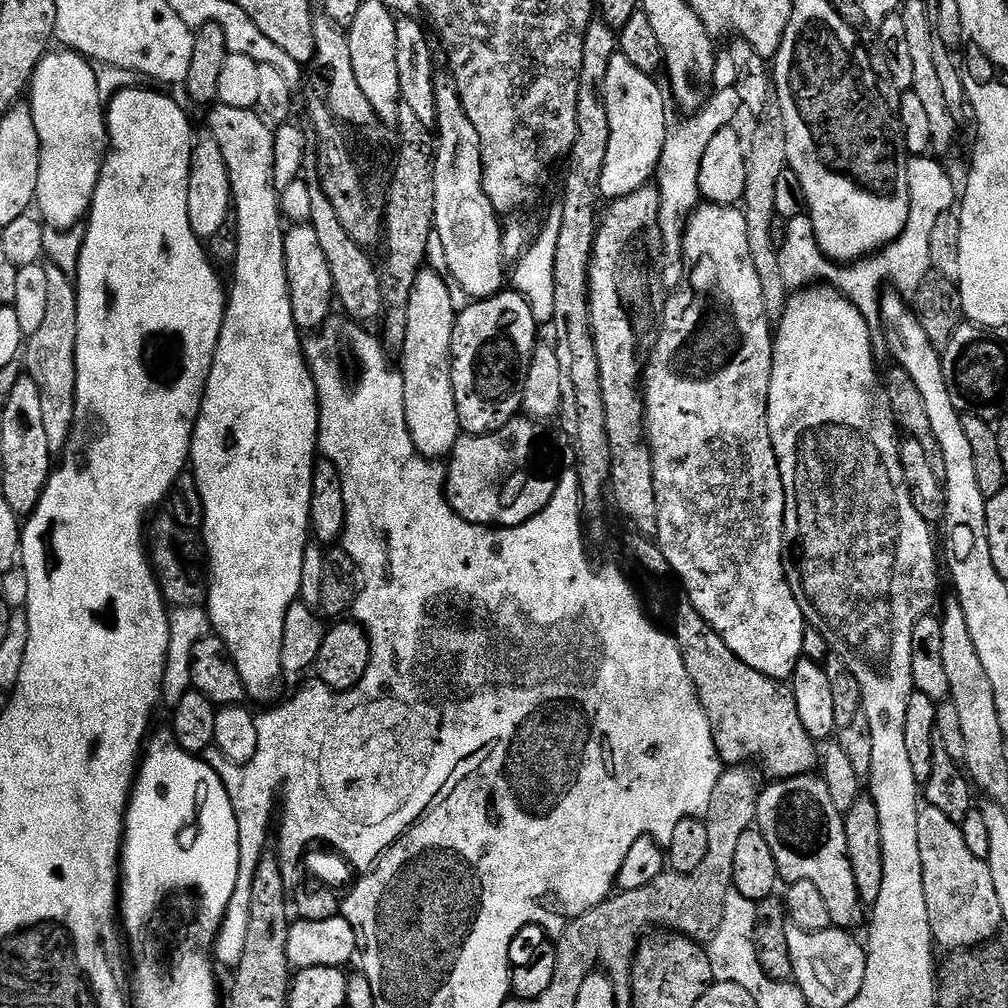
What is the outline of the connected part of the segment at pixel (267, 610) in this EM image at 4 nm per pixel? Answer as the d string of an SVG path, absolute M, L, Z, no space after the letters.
M217 103L208 116L207 131L218 142L218 150L222 150L222 158L226 158L226 170L230 174L231 207L234 209L236 233L238 234L238 254L234 258L236 264L236 281L226 296L224 321L218 338L218 346L214 350L214 362L210 366L210 378L206 382L206 390L202 398L202 406L198 414L196 429L192 435L192 455L190 457L190 471L198 482L198 494L202 494L204 503L204 527L202 529L202 548L206 553L208 566L208 611L211 631L219 636L232 655L234 666L238 670L238 678L242 678L247 699L257 700L260 706L268 706L280 692L286 680L286 673L282 670L282 629L286 627L286 610L297 603L302 582L302 558L306 546L310 543L310 494L312 493L312 479L318 459L318 437L320 435L320 407L318 394L314 386L314 378L308 369L308 362L304 358L302 333L297 328L292 317L290 306L290 288L286 278L286 254L284 253L284 233L280 198L278 189L272 179L274 174L274 132L269 121L260 115L259 111L250 108L231 108Z

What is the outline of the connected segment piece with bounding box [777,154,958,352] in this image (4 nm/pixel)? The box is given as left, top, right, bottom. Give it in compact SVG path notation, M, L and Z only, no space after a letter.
M913 155L907 161L906 178L910 186L910 216L907 226L899 238L892 240L879 252L864 256L860 260L840 263L832 261L820 249L811 215L804 213L798 218L787 221L786 232L781 237L777 252L778 266L781 268L782 282L789 291L799 291L816 281L836 289L862 314L871 330L872 346L875 351L887 349L883 329L881 328L879 299L882 295L883 282L889 284L905 298L915 297L923 278L932 270L930 260L930 235L941 214L951 211L958 198L956 184L952 176L931 155Z

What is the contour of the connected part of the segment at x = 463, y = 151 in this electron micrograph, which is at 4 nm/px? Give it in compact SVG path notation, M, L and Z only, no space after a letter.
M447 75L436 77L436 161L434 162L434 236L444 251L447 275L473 301L494 296L505 287L501 217L484 189L484 163L478 132L460 101L456 85Z

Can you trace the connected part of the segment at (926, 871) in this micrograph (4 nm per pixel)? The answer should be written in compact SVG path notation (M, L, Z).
M921 807L918 814L918 854L922 854L922 886L926 890L926 910L930 914L932 938L947 950L976 948L997 939L996 931L1005 923L1002 905L994 891L987 860L974 858L955 824L942 810Z

